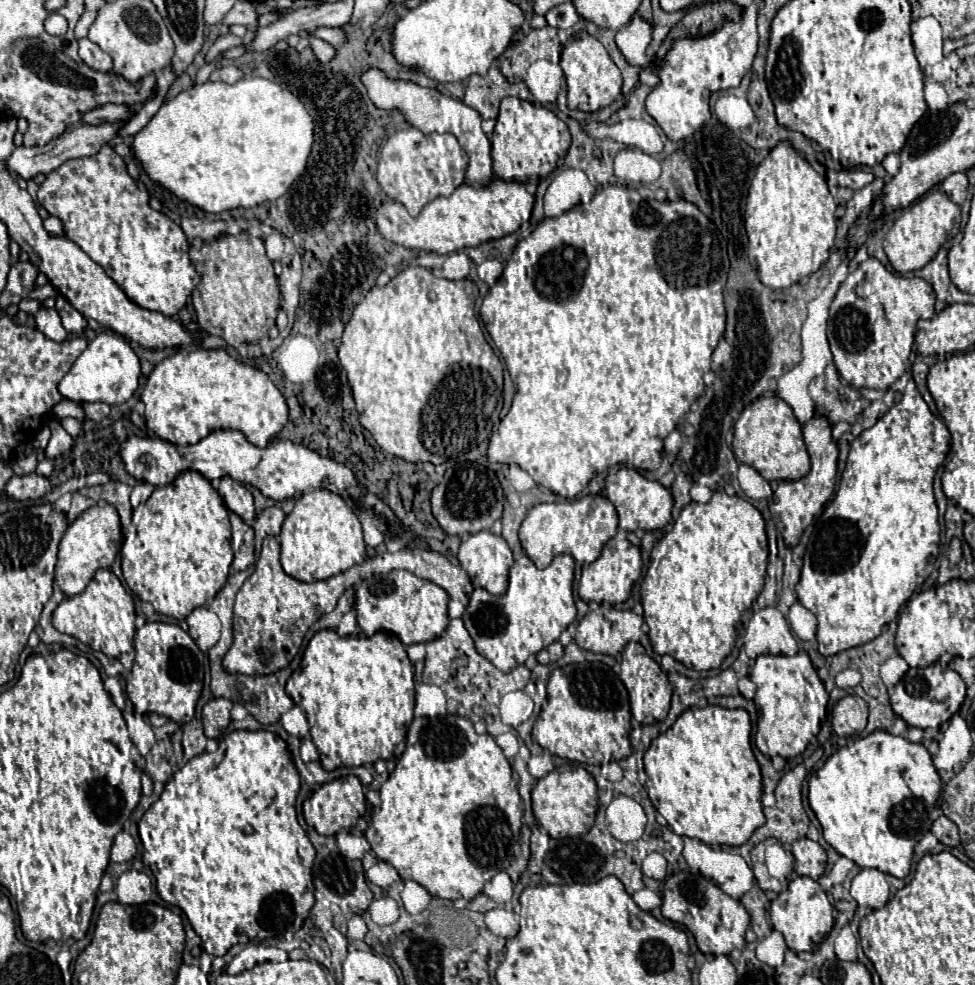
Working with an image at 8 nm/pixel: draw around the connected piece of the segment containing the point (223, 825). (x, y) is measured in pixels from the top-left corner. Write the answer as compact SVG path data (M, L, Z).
M234 730L218 742L216 752L202 752L202 754L194 756L178 772L174 772L172 778L166 782L162 796L146 810L146 814L138 822L139 837L142 840L142 846L144 846L142 862L146 862L152 870L152 874L156 876L156 888L158 888L160 898L168 904L174 904L174 896L176 896L176 906L188 916L194 932L202 938L208 954L224 956L228 952L228 948L242 942L242 932L246 934L244 938L248 942L258 944L258 942L282 936L288 930L298 930L302 926L304 918L308 916L310 908L314 906L312 862L314 862L316 850L296 818L294 806L296 806L298 790L300 790L300 776L298 776L298 770L292 762L292 754L288 752L288 744L280 736L276 736L274 732L268 732L268 730L256 730L256 732Z

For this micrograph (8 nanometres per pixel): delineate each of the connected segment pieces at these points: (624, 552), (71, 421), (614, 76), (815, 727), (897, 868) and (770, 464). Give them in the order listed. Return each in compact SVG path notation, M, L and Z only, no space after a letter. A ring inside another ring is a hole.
M620 532L618 536L608 540L608 544L602 550L602 556L582 570L582 578L580 578L580 584L578 584L578 594L584 602L594 600L594 602L622 604L622 602L628 600L628 596L632 592L632 586L640 578L640 574L642 574L640 548L630 544L626 540L626 536Z
M66 417L60 419L60 423L62 427L73 437L76 438L83 434L83 430L81 428L81 424L79 421L72 417Z
M586 30L574 34L574 38L564 44L564 50L560 56L560 68L564 70L564 78L568 84L568 108L572 110L582 110L592 114L612 104L622 90L622 74L618 66L612 62L606 48Z
M804 650L794 656L758 656L750 670L750 680L758 688L754 696L754 704L760 712L756 730L758 750L770 758L794 758L802 754L810 738L820 732L820 720L828 706L828 692L810 662L810 656Z
M876 730L834 752L826 764L810 776L808 802L822 824L826 842L838 854L850 858L860 868L876 868L884 874L904 878L910 872L914 846L926 832L930 832L930 812L938 802L940 790L942 780L932 764L930 752L922 744Z
M774 394L758 398L748 406L734 424L734 456L752 468L756 468L766 480L800 480L810 472L810 456L802 438L802 426L796 420L792 408Z

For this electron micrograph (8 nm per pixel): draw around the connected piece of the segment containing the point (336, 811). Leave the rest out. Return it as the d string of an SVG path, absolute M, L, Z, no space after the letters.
M342 776L332 782L322 784L306 802L304 802L304 820L312 826L318 834L332 836L340 830L350 830L358 818L366 812L366 798L362 782L356 776Z

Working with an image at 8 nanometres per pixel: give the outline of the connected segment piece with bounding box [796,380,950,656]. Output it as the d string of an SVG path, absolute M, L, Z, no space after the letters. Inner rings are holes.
M914 380L908 382L902 400L852 442L838 492L814 524L800 582L796 584L800 604L818 618L816 640L822 656L834 656L836 652L876 638L888 622L896 620L900 608L930 576L930 556L938 556L941 532L932 482L936 470L946 461L948 448L950 432L930 412Z

